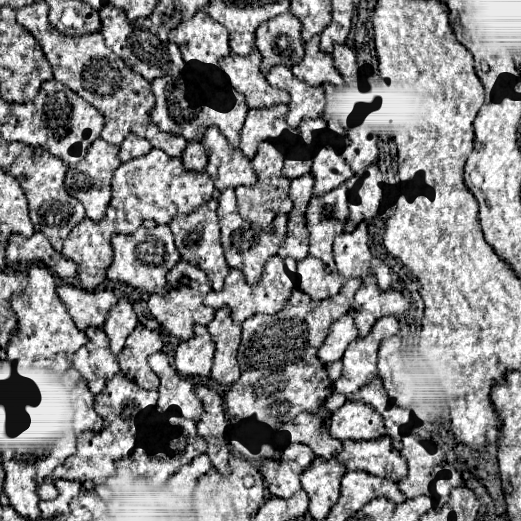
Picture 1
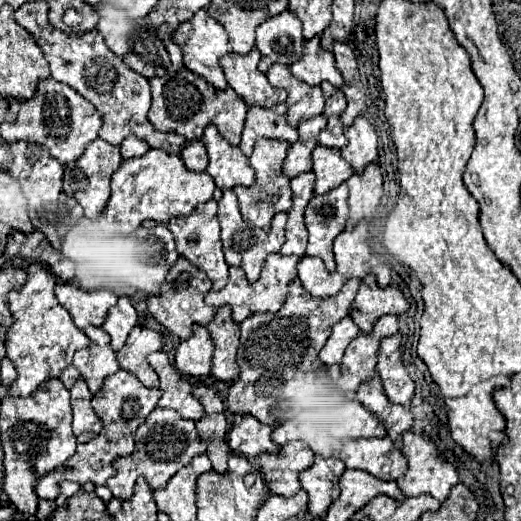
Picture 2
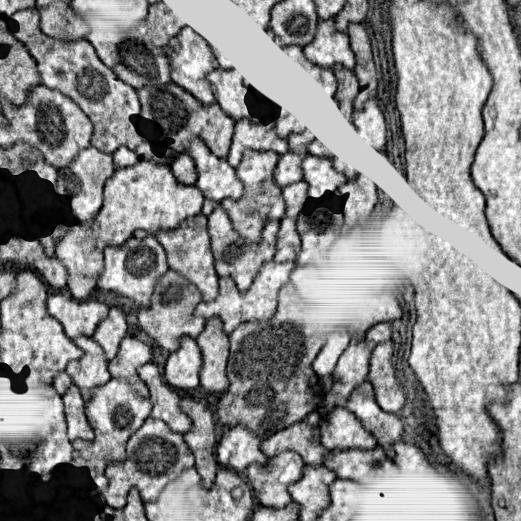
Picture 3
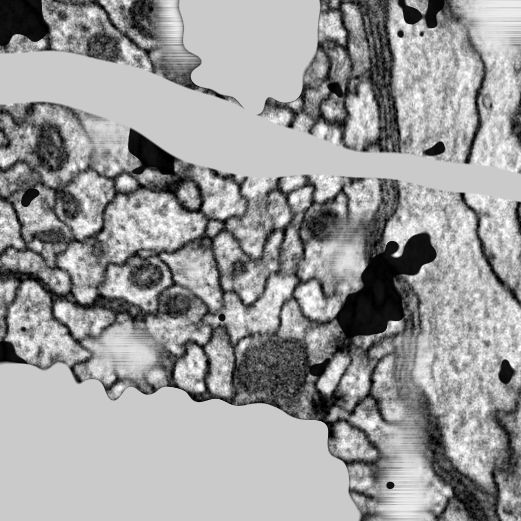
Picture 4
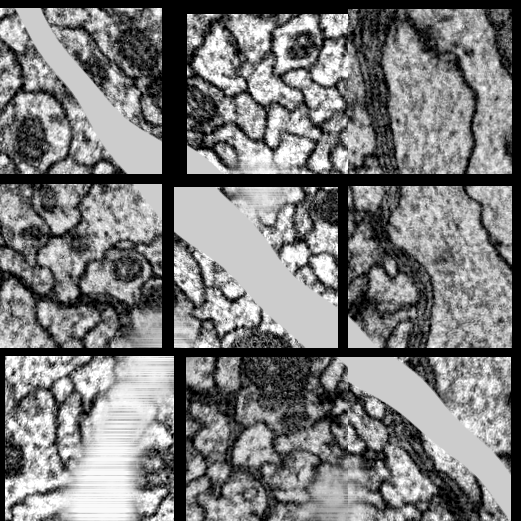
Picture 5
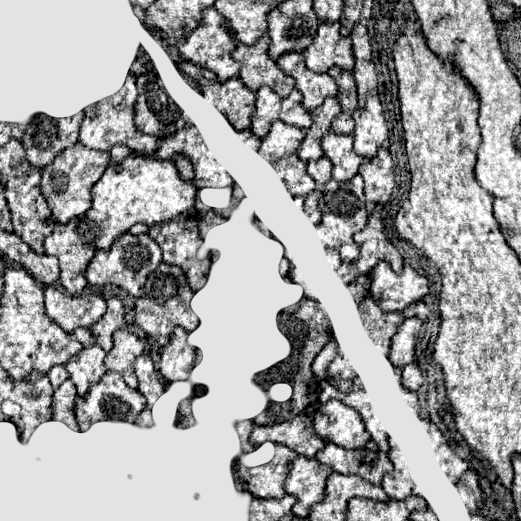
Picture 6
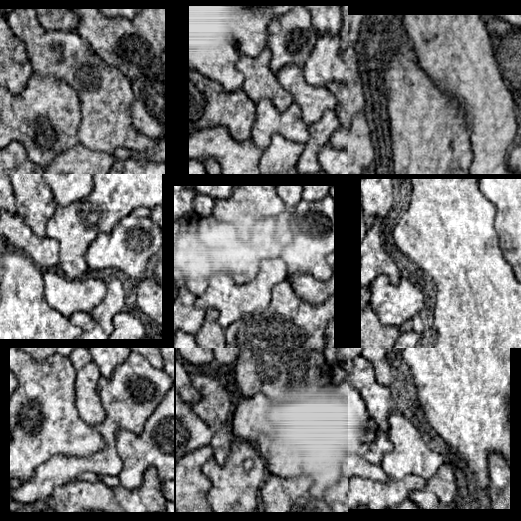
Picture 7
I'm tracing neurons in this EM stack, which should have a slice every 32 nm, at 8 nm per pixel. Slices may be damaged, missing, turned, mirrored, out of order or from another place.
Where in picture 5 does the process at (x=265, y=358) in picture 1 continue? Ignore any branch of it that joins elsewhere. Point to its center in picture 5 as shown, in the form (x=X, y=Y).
(x=282, y=385)

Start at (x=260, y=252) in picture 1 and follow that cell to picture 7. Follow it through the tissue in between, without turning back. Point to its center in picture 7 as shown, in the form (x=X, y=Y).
(x=242, y=259)

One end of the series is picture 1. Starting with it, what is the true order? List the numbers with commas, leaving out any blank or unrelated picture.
1, 2, 3, 4, 5, 6, 7

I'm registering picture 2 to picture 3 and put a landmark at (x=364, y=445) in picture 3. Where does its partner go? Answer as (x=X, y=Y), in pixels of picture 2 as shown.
(x=372, y=435)

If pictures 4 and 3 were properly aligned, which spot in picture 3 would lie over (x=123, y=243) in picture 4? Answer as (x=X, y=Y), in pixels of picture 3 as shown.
(x=120, y=222)

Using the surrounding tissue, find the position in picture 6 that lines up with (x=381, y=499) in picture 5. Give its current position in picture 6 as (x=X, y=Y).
(x=383, y=494)

